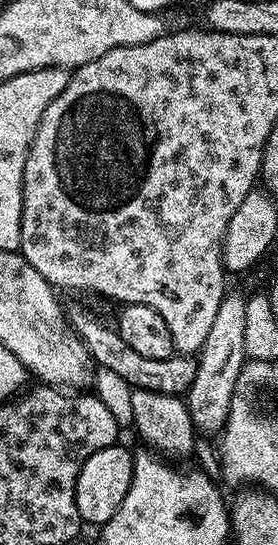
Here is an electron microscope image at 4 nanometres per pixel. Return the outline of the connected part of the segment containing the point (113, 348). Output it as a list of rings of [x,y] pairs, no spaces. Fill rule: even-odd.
[[[68,306],[67,316],[69,326],[77,332],[79,339],[87,347],[87,351],[92,355],[94,362],[100,368],[115,371],[119,378],[125,380],[128,385],[136,389],[163,392],[169,396],[185,395],[192,387],[197,369],[196,360],[192,356],[174,355],[165,359],[144,358],[125,339],[120,337],[112,324],[104,325],[99,318],[92,317],[83,306]]]

